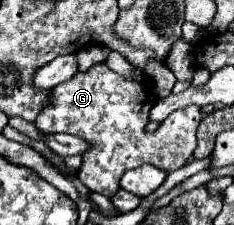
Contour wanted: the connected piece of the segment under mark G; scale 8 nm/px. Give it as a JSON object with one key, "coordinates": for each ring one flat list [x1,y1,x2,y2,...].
{"coordinates":[[94,64,86,72,76,72,68,82,58,84,50,92,50,102,36,118,36,128,42,132,66,132,82,136,90,148,82,154,78,178,92,192,114,196,120,190,120,178,126,170,142,164,154,164,164,172,178,170,186,164,196,148,196,128,203,114,200,107,190,105,169,115,154,132,146,132,150,108,156,104,152,88,146,84,142,68,134,68,134,78,114,74,106,64]]}

